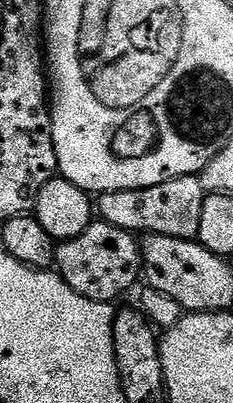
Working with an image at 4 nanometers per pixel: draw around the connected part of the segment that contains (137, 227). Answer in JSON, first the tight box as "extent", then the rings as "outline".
{"extent":[97,175,204,240],"outline":[[[186,175],[136,191],[104,191],[97,199],[97,215],[102,222],[132,233],[198,240],[204,198],[199,175]]]}

